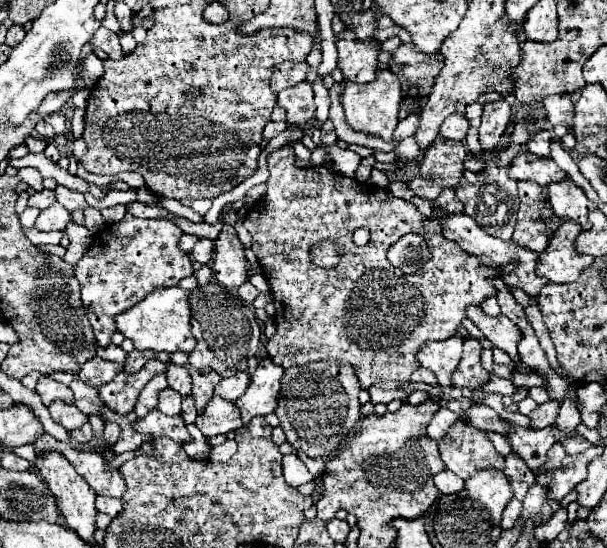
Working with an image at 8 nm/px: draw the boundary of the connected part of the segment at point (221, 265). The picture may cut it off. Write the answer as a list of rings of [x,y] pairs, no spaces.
[[[223,225],[217,237],[217,247],[213,257],[215,279],[227,289],[237,289],[249,279],[247,271],[249,271],[249,261],[245,257],[245,247],[241,245],[237,231],[231,225]]]

